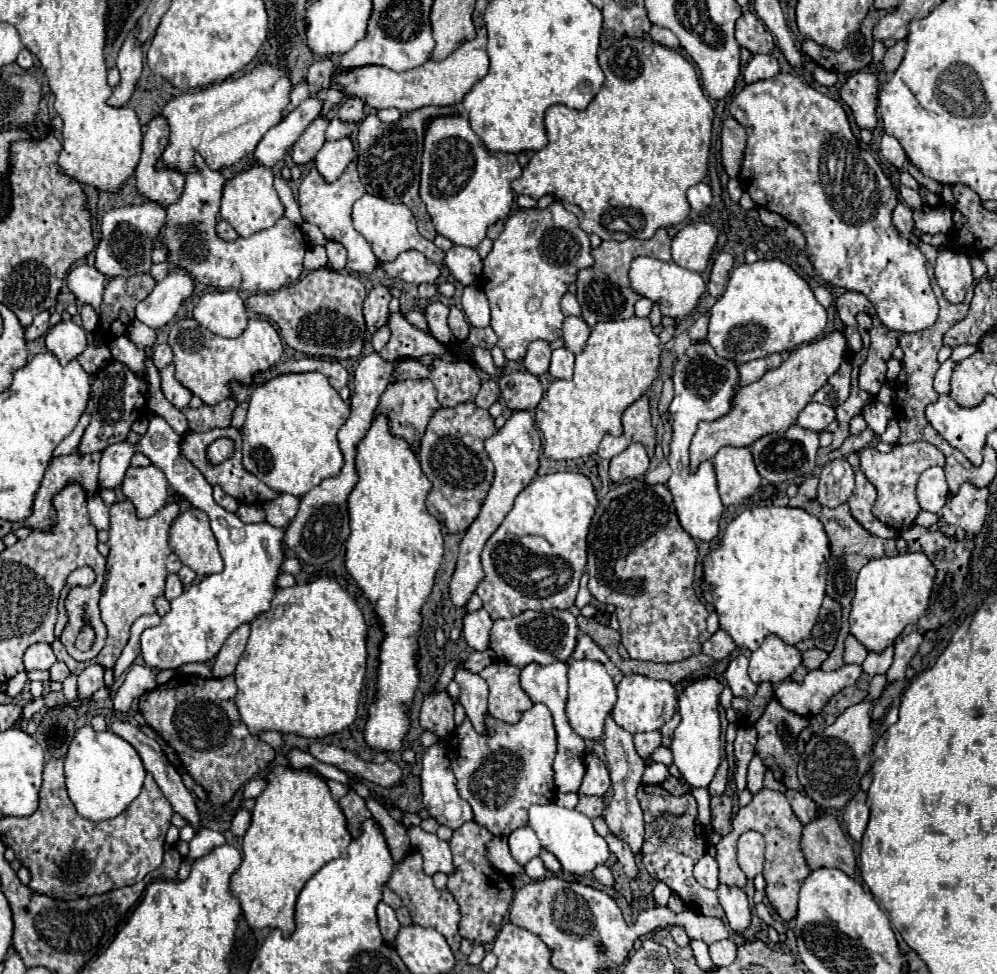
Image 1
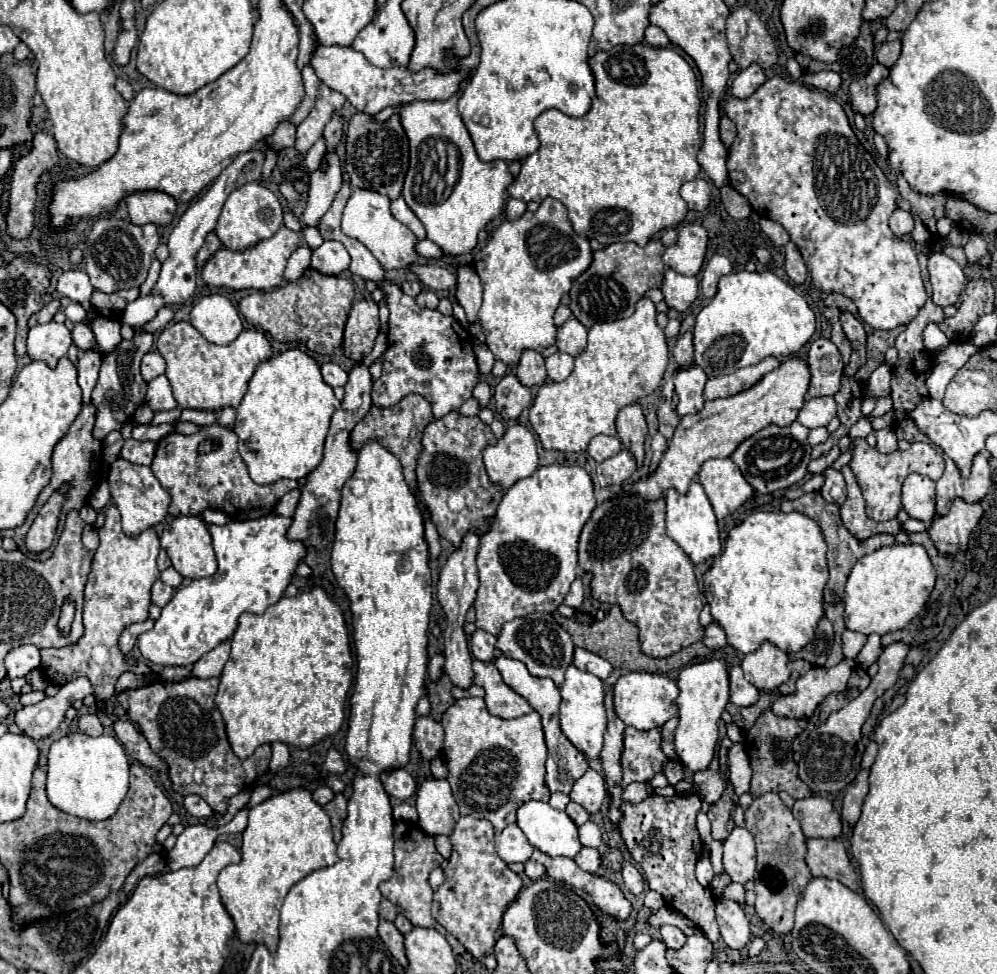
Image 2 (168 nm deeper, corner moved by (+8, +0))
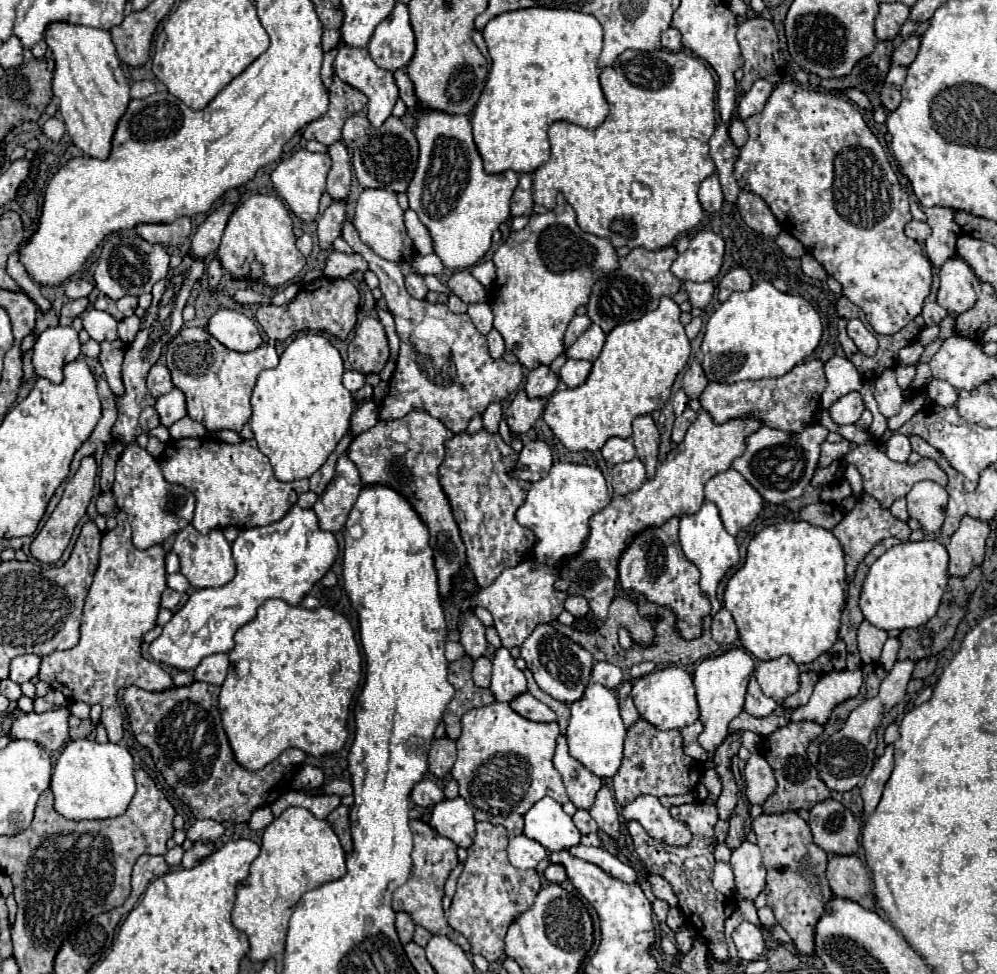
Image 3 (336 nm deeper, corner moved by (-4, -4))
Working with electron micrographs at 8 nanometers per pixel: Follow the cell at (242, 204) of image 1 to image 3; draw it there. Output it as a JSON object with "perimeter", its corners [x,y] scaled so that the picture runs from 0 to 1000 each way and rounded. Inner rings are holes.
{"perimeter":[[[265,199],[251,201],[231,220],[217,263],[223,275],[227,275],[235,287],[249,287],[251,271],[259,269],[263,273],[263,283],[257,285],[257,290],[271,296],[279,296],[295,287],[307,271],[307,265],[297,255],[289,211],[277,201]]]}

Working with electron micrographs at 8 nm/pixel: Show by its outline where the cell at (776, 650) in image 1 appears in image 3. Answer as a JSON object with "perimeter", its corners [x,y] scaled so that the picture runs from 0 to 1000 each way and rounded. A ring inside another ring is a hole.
{"perimeter":[[[782,674],[778,678],[764,680],[758,686],[758,698],[764,710],[770,717],[776,717],[778,721],[786,721],[786,717],[800,708],[800,694],[802,688],[792,674]]]}

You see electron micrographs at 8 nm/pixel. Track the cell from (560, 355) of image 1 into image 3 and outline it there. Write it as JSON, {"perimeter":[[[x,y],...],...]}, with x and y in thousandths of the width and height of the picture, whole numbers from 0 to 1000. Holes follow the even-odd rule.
{"perimeter":[[[570,368],[568,374],[566,374],[564,380],[562,380],[562,390],[564,390],[570,398],[578,398],[578,396],[582,396],[582,394],[588,392],[592,380],[594,380],[594,372]]]}

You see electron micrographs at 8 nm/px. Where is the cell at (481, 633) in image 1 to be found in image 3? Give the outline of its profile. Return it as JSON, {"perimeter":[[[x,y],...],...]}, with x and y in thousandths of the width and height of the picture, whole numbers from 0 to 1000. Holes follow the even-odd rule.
{"perimeter":[[[506,663],[499,665],[493,680],[495,688],[493,688],[491,708],[495,710],[499,721],[514,721],[518,715],[528,710],[528,694],[524,688],[518,686],[510,665]]]}

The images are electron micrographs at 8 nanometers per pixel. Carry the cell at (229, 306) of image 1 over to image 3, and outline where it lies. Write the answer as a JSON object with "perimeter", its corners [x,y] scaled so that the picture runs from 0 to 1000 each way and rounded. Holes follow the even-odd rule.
{"perimeter":[[[229,316],[219,318],[211,326],[211,333],[207,339],[221,353],[225,353],[227,357],[237,359],[237,361],[251,361],[251,359],[257,359],[265,353],[257,333],[249,324],[229,318]]]}

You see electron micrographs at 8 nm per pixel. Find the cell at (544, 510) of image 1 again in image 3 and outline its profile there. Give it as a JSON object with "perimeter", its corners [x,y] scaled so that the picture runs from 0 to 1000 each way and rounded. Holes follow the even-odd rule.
{"perimeter":[[[560,474],[552,480],[550,489],[534,495],[528,515],[520,522],[518,534],[536,544],[540,556],[536,561],[536,571],[522,577],[518,583],[506,585],[495,600],[479,606],[464,617],[462,628],[472,622],[483,622],[495,632],[495,645],[502,651],[506,665],[524,663],[524,659],[536,649],[540,641],[554,639],[566,626],[566,616],[570,610],[560,608],[556,598],[560,593],[562,577],[566,571],[582,567],[586,554],[590,552],[590,534],[600,524],[612,517],[612,507],[604,485],[588,476],[568,476]]]}

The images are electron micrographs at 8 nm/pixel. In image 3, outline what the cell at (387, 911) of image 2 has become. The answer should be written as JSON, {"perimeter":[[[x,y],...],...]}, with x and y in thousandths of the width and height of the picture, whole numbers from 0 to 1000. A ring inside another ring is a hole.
{"perimeter":[[[399,936],[397,938],[397,955],[399,955],[399,961],[401,961],[403,969],[413,967],[415,953],[417,953],[417,949],[415,949],[415,945],[407,936]]]}

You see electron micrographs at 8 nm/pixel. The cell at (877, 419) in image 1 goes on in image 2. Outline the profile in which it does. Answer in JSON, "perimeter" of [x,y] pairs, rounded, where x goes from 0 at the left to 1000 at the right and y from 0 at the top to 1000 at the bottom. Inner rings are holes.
{"perimeter":[[[895,439],[879,441],[877,446],[879,446],[879,452],[881,452],[879,460],[881,460],[883,464],[897,464],[897,462],[899,462],[899,446],[897,446]]]}

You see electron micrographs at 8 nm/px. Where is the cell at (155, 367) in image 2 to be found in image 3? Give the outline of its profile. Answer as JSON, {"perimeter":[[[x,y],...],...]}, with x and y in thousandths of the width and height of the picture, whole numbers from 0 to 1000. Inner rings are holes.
{"perimeter":[[[156,374],[156,376],[150,378],[146,394],[148,394],[148,400],[154,409],[160,409],[175,398],[173,390],[171,390],[171,384],[169,384],[169,378],[164,374]]]}

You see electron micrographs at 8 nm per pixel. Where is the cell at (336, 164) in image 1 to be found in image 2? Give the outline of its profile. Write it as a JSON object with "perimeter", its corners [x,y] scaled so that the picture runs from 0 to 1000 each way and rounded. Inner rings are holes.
{"perimeter":[[[337,156],[327,158],[327,172],[319,170],[317,175],[311,175],[311,195],[309,195],[309,211],[303,220],[303,228],[307,232],[317,232],[319,226],[325,222],[329,211],[333,209],[333,203],[337,201],[337,195],[343,191],[343,175],[341,175],[341,162]]]}

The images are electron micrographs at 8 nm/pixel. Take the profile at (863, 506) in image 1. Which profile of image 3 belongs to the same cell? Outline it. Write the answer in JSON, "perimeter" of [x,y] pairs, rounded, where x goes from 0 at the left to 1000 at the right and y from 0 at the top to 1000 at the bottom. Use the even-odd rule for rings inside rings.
{"perimeter":[[[865,507],[863,513],[859,515],[859,520],[855,522],[855,526],[849,528],[849,530],[841,536],[841,540],[835,542],[835,548],[839,548],[839,552],[845,556],[845,563],[847,563],[847,567],[849,567],[849,595],[855,598],[857,587],[859,587],[859,581],[867,575],[867,571],[869,571],[883,554],[887,554],[887,552],[901,552],[901,554],[909,556],[911,550],[913,550],[913,546],[915,546],[915,544],[911,542],[911,538],[905,536],[905,534],[901,534],[901,532],[897,532],[897,530],[893,528],[893,524],[889,524],[889,522],[883,520],[883,515],[881,515],[879,511],[875,511],[875,509],[871,509],[871,507]]]}

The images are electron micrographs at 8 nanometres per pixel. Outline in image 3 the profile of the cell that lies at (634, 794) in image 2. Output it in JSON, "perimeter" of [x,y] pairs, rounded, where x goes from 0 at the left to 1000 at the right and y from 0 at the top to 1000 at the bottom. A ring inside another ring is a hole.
{"perimeter":[[[644,815],[634,825],[626,828],[624,838],[628,842],[638,842],[646,852],[658,862],[672,869],[690,869],[694,864],[694,854],[686,844],[672,838],[672,832],[662,825],[658,817]]]}

